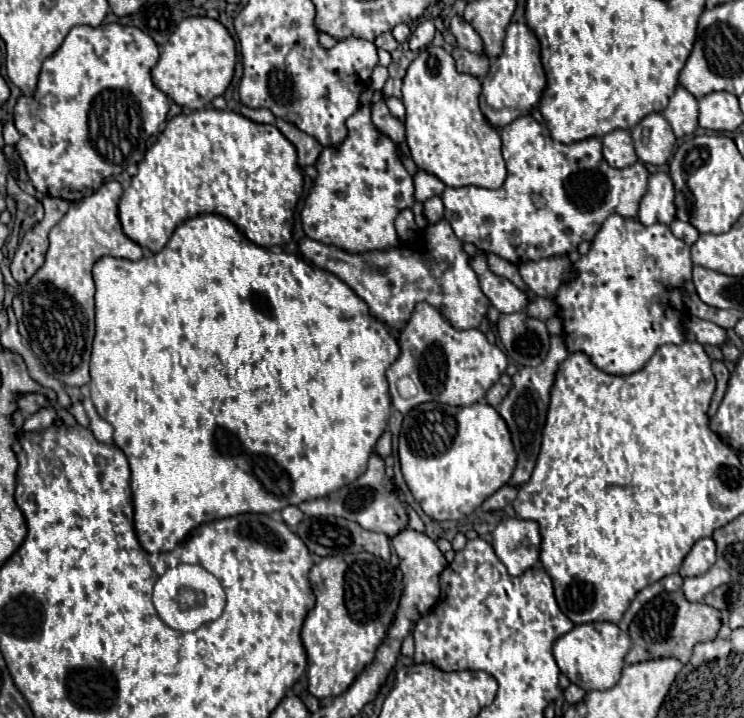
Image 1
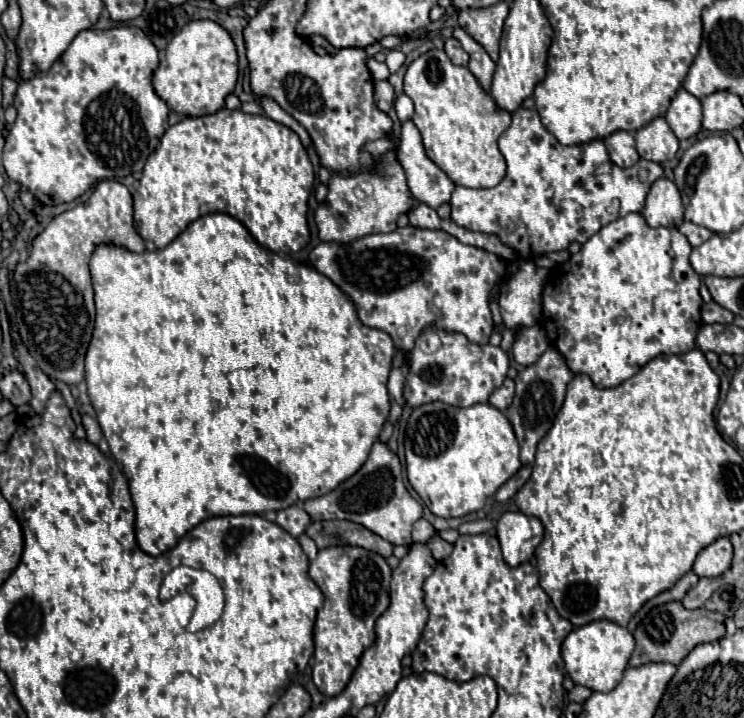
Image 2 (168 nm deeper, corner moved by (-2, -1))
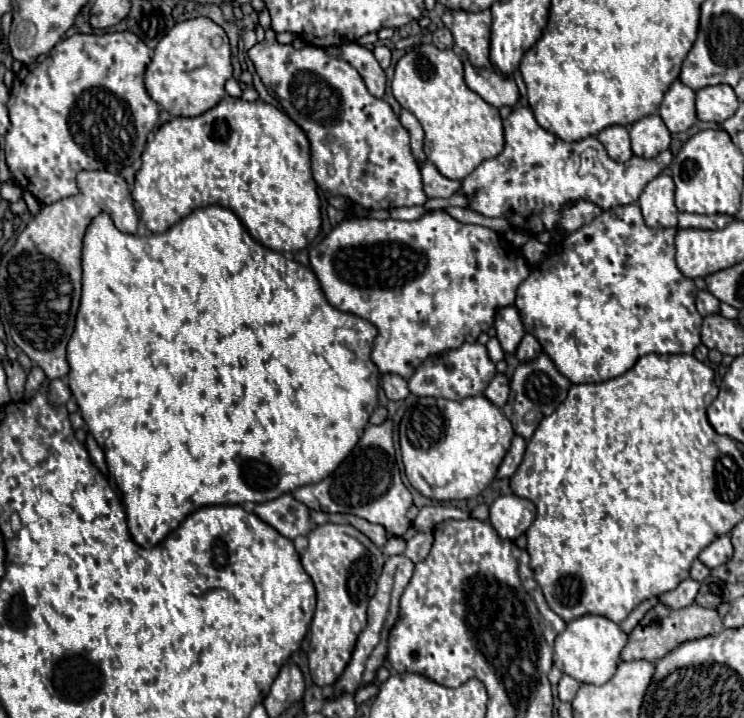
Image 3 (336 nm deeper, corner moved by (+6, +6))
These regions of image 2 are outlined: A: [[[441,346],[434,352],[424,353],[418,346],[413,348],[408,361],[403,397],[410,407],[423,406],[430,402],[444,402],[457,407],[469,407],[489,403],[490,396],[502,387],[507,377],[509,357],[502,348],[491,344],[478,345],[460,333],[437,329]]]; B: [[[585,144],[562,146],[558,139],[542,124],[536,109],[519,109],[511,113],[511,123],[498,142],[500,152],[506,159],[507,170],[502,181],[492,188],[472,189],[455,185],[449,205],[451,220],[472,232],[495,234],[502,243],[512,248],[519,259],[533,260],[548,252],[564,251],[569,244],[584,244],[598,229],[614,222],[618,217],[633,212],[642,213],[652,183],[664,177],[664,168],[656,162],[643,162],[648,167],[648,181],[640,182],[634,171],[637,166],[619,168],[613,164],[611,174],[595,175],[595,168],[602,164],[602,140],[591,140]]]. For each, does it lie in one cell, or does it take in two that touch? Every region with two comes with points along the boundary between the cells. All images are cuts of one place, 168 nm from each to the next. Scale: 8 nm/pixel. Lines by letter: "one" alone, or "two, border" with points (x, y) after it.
A: one
B: one

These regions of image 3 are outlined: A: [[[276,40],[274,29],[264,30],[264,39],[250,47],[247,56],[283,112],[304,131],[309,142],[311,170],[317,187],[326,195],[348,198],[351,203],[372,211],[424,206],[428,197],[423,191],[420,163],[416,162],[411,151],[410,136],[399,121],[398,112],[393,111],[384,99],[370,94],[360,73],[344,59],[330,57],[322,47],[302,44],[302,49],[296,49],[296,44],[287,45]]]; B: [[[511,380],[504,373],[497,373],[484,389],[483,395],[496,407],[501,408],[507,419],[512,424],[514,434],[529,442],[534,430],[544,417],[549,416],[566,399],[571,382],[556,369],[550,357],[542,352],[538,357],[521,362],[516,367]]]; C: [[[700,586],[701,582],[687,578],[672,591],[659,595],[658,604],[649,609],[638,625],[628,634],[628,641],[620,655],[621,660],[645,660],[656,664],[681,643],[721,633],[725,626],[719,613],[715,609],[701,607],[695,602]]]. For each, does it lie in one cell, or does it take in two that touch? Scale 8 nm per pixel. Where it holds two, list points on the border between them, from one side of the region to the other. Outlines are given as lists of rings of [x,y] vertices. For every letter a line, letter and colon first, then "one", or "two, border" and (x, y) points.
A: one
B: two, border (509, 380), (509, 393), (502, 408)
C: two, border (659, 602), (661, 601), (672, 608), (679, 608), (694, 602)

